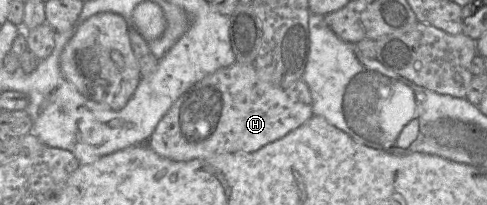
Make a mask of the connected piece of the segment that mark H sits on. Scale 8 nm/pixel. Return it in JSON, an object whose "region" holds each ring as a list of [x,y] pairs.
{"region":[[[234,62],[192,85],[157,124],[147,145],[175,162],[227,153],[252,153],[281,139],[313,116],[310,89],[303,79],[287,88],[261,81],[254,64]]]}

